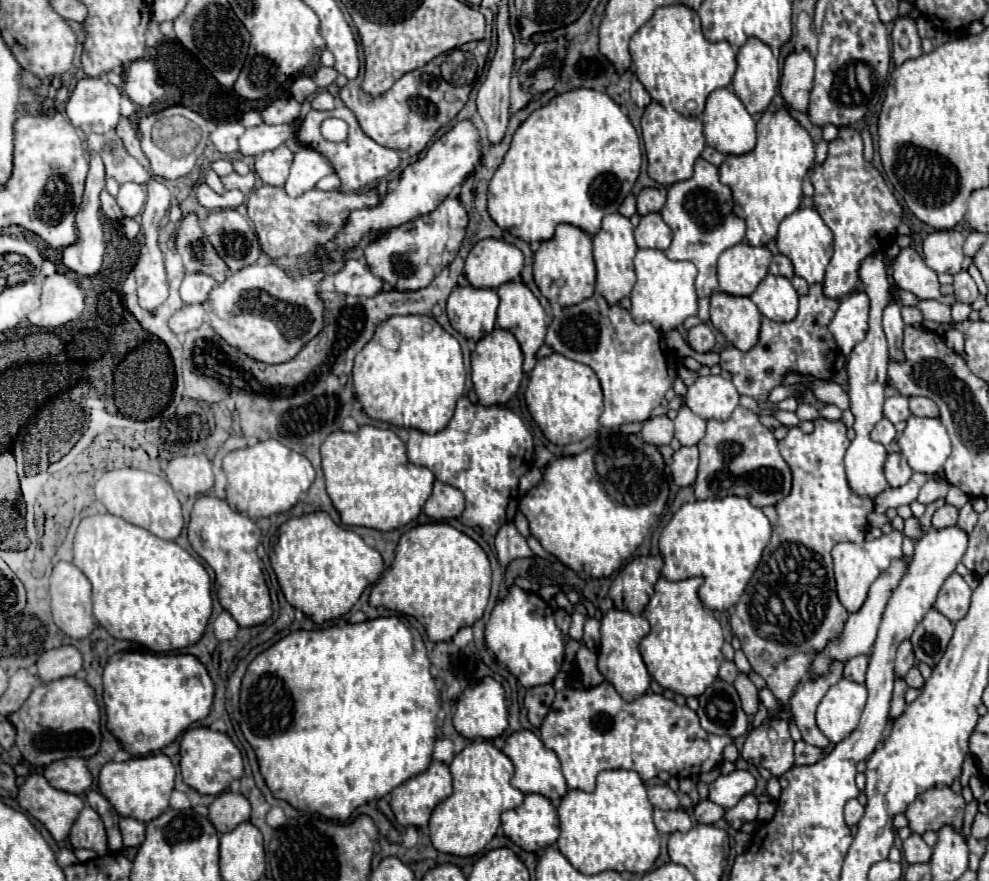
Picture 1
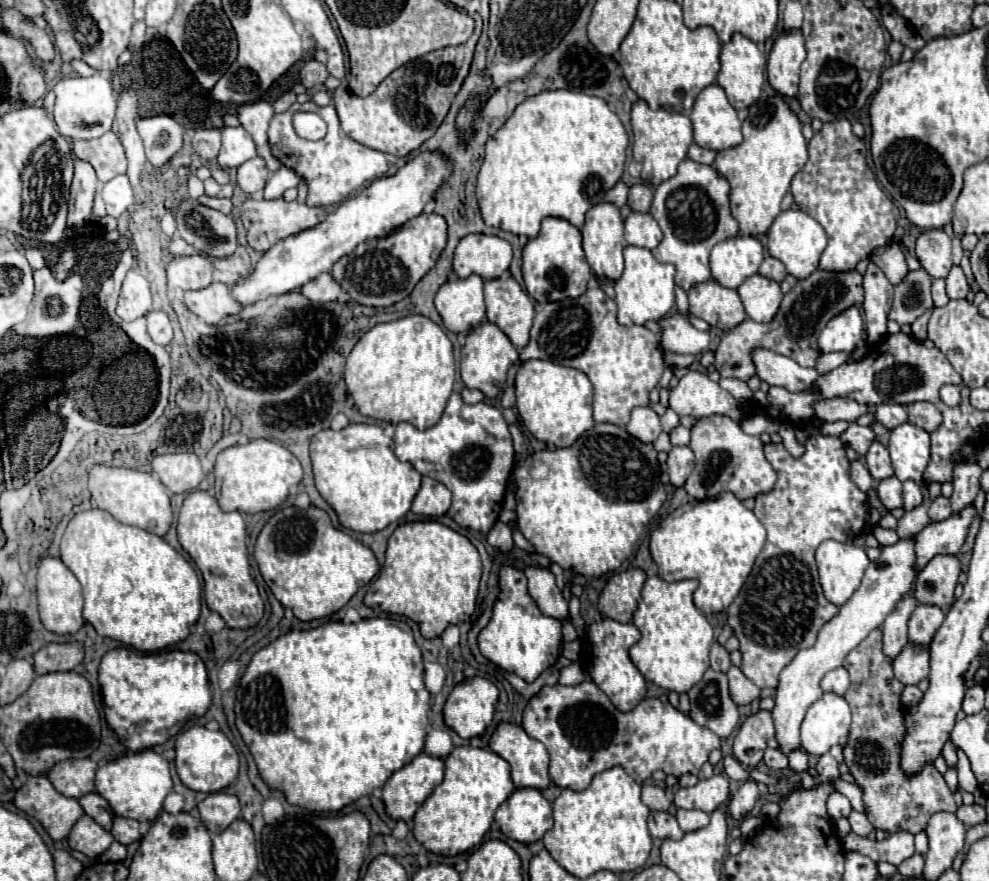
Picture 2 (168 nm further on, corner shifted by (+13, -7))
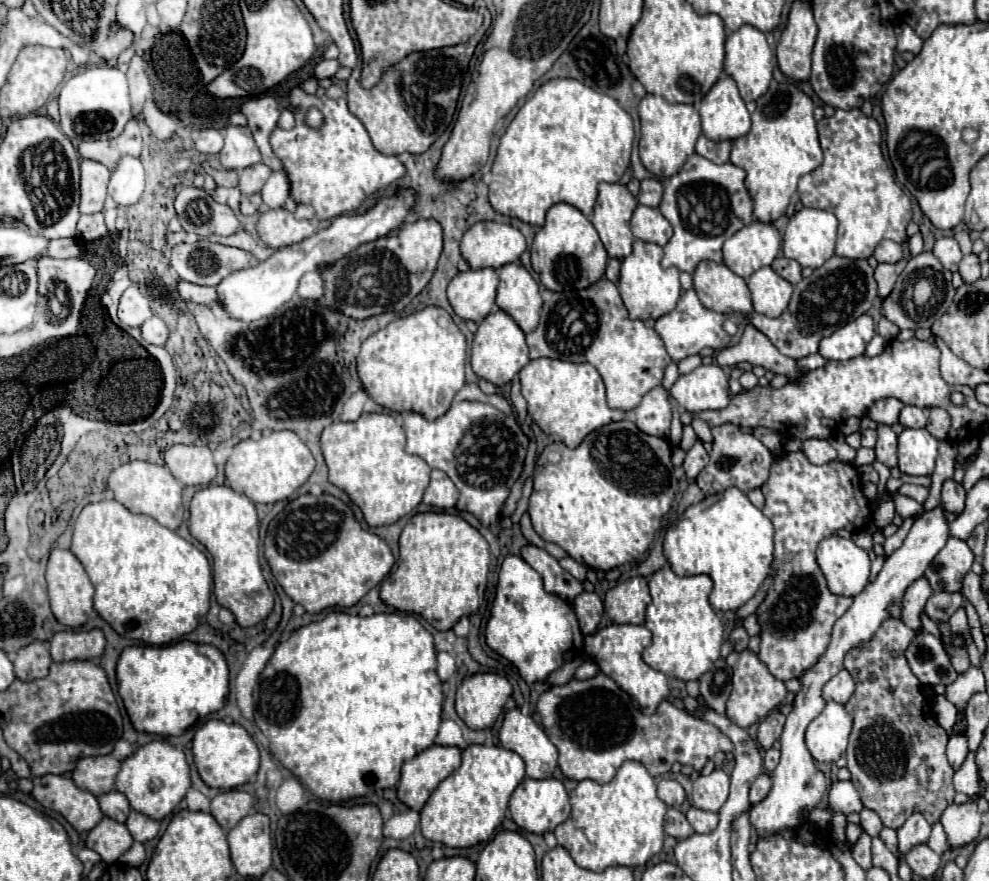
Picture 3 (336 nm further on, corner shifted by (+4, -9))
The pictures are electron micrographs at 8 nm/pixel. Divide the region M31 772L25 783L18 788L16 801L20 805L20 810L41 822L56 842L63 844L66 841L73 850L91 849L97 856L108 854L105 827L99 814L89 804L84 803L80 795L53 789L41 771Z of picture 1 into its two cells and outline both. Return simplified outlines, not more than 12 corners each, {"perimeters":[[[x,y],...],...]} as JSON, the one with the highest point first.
{"perimeters":[[[33,770],[18,788],[20,810],[63,844],[85,807]],[[89,804],[66,843],[73,850],[108,854],[105,827]]]}

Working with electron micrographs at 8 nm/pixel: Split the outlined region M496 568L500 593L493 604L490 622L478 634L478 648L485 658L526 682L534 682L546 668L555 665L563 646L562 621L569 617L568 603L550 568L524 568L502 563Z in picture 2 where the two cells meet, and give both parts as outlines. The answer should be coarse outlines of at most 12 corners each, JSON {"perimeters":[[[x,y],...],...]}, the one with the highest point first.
{"perimeters":[[[523,568],[500,593],[478,634],[485,658],[526,682],[555,665],[562,621],[530,596]],[[523,568],[538,608],[552,618],[569,617],[568,603],[550,568]]]}

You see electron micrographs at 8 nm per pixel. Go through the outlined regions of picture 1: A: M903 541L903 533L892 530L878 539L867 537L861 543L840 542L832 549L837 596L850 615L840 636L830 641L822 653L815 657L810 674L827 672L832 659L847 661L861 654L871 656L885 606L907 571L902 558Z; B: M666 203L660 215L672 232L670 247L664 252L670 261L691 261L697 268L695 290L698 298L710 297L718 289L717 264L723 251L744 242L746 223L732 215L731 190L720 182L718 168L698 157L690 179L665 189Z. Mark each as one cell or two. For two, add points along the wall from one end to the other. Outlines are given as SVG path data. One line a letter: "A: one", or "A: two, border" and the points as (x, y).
A: two, border (901, 558), (894, 559), (890, 563), (886, 570), (870, 585), (862, 605), (850, 614)
B: one

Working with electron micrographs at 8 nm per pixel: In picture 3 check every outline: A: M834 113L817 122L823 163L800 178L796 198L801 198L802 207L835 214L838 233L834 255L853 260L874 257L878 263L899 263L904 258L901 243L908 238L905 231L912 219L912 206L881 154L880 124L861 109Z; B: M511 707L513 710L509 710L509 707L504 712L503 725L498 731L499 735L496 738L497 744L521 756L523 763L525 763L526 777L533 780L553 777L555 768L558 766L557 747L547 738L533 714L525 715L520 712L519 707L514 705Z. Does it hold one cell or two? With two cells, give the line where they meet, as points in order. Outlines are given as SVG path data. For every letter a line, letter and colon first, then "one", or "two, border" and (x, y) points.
A: two, border (900, 244), (891, 239), (883, 239), (874, 248), (873, 256)
B: one

